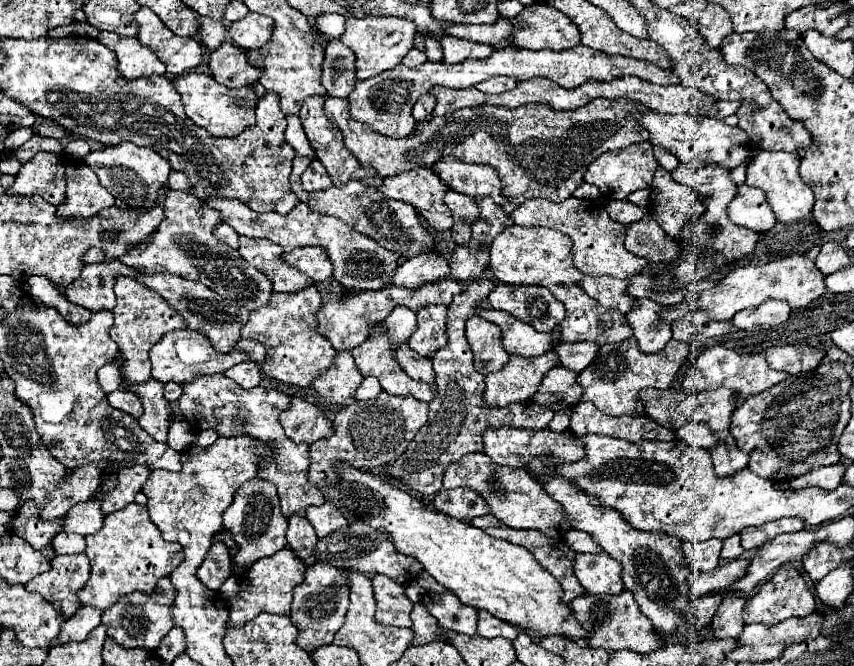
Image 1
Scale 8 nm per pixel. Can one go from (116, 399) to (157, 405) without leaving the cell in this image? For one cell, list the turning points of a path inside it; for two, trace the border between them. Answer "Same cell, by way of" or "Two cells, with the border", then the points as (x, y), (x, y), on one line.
Two cells, with the border (122, 387), (125, 390), (132, 390), (133, 392), (135, 392), (135, 394), (139, 395), (140, 401), (143, 403), (144, 412), (143, 415), (138, 419)

